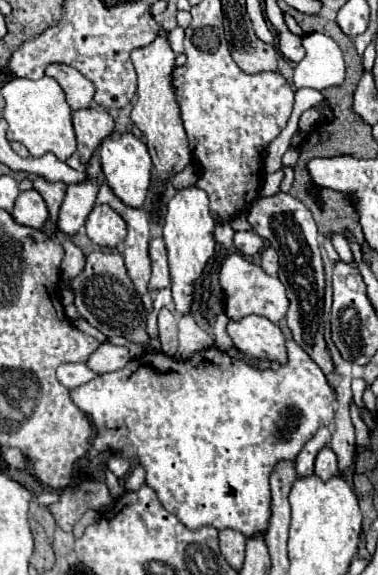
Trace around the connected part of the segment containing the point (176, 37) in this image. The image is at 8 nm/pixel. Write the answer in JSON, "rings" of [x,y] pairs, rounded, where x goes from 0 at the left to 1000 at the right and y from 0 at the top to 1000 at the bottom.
{"rings":[[[463,47],[447,57],[447,78],[452,78],[452,85],[458,85],[463,96],[479,96],[484,92],[484,61],[489,61],[489,50],[484,47]]]}

